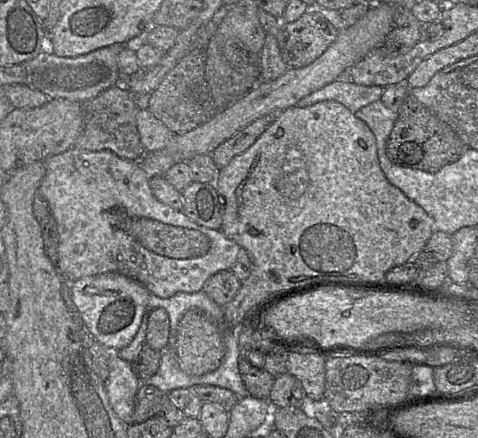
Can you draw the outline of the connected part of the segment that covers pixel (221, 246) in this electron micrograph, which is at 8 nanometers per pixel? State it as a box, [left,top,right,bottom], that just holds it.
[38,147,240,298]

